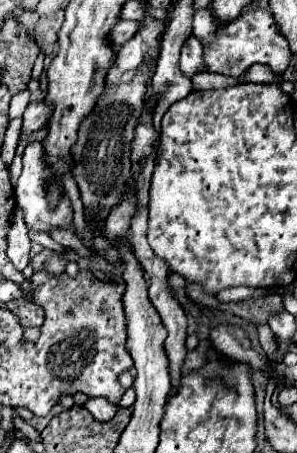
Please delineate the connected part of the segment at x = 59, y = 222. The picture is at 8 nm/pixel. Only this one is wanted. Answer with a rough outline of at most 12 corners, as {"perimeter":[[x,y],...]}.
{"perimeter":[[42,143],[22,153],[16,187],[26,225],[38,231],[72,225],[68,197],[50,211],[42,195]]}

